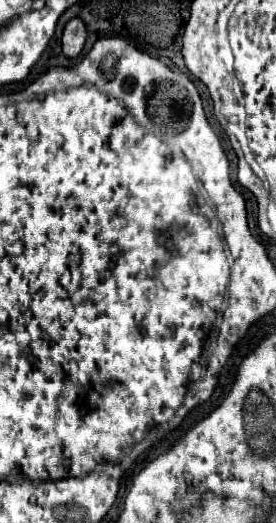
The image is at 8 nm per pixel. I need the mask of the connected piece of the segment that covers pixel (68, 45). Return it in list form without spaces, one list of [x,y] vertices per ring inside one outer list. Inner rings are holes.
[[[70,19],[64,27],[64,35],[62,35],[62,55],[68,59],[76,59],[82,49],[84,49],[84,41],[86,41],[86,25],[82,19]]]

